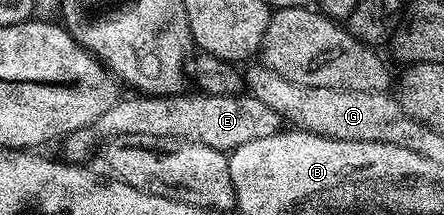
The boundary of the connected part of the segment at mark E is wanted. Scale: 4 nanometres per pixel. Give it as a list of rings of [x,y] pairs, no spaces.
[[[179,91],[168,97],[155,97],[153,95],[130,95],[127,99],[120,99],[116,107],[105,112],[92,128],[83,129],[80,140],[84,144],[93,146],[94,133],[98,139],[115,137],[116,135],[156,135],[157,137],[174,137],[177,141],[195,141],[204,143],[204,147],[212,147],[216,151],[229,154],[231,149],[244,147],[244,143],[253,143],[255,139],[268,139],[268,135],[283,132],[284,118],[272,107],[260,103],[260,99],[249,95],[208,95],[197,91]]]

